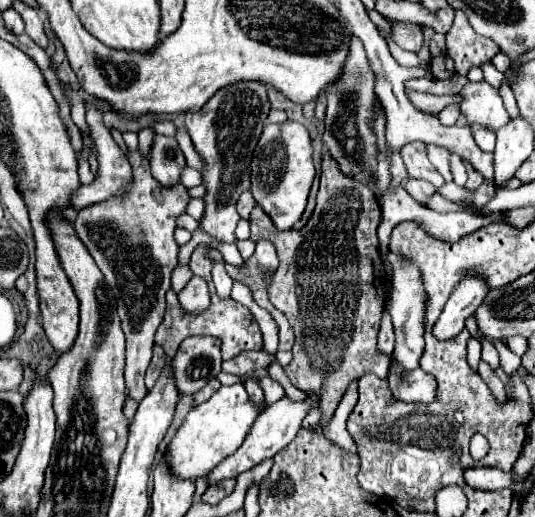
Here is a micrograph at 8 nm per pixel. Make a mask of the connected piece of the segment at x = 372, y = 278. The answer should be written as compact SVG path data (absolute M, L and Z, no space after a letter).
M323 150L321 156L321 182L317 192L317 206L311 216L311 220L297 232L287 230L279 232L273 228L269 216L263 212L263 208L255 206L249 218L251 224L251 240L259 242L261 238L273 242L277 256L279 256L279 268L273 276L271 284L271 304L281 310L291 328L295 330L295 346L293 346L293 360L285 366L287 378L303 392L319 392L323 396L323 404L319 404L325 424L337 404L341 402L347 386L361 378L363 374L375 374L379 378L387 378L391 356L381 354L377 350L377 330L379 330L379 316L383 308L383 264L377 250L377 226L381 222L381 208L377 206L375 196L369 188L361 188L359 180L353 176L347 176L339 170L339 164L335 164L335 158Z

